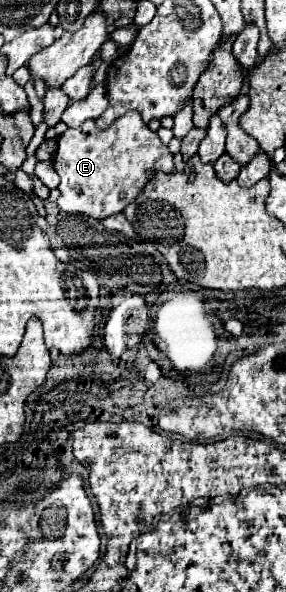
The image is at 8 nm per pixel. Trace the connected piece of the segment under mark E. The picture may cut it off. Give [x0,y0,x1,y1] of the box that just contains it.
[52,111,176,221]

